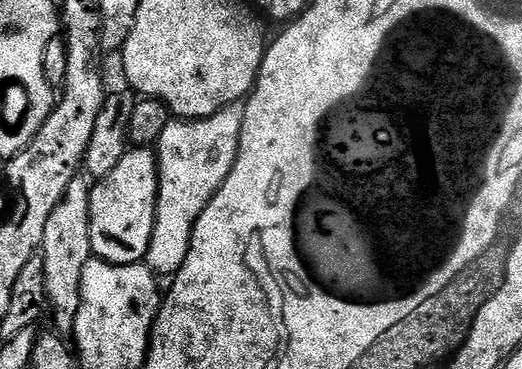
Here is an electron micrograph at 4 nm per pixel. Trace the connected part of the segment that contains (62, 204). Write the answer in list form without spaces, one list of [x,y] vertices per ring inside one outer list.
[[[77,175],[62,195],[58,207],[46,219],[39,254],[45,261],[45,291],[50,317],[56,320],[55,328],[61,334],[71,334],[78,307],[82,303],[82,271],[94,255],[90,243],[90,195],[93,182],[87,176]]]

